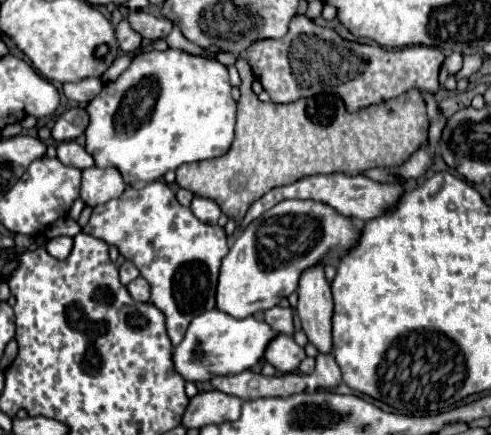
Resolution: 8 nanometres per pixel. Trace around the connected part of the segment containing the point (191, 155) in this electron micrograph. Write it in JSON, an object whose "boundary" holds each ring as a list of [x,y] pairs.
{"boundary":[[[180,49],[146,51],[116,81],[108,81],[100,95],[88,103],[90,125],[86,129],[86,151],[100,169],[116,167],[128,185],[158,181],[166,171],[178,169],[184,163],[220,157],[230,149],[234,139],[236,101],[230,89],[228,69],[218,61],[194,57]]]}

